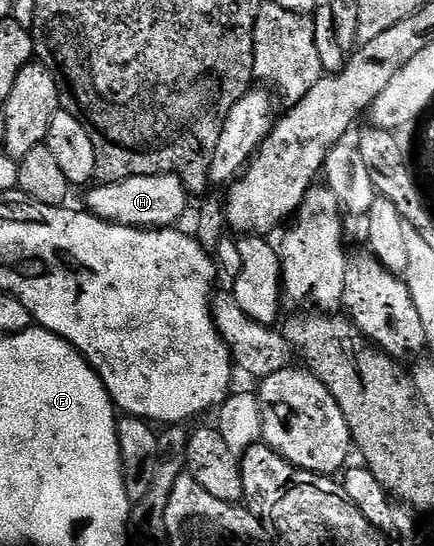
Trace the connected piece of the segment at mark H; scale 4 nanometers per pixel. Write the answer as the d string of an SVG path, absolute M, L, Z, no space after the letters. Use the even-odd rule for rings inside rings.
M133 176L118 184L99 183L97 187L89 189L85 207L109 224L129 228L172 228L186 212L188 193L179 176Z

